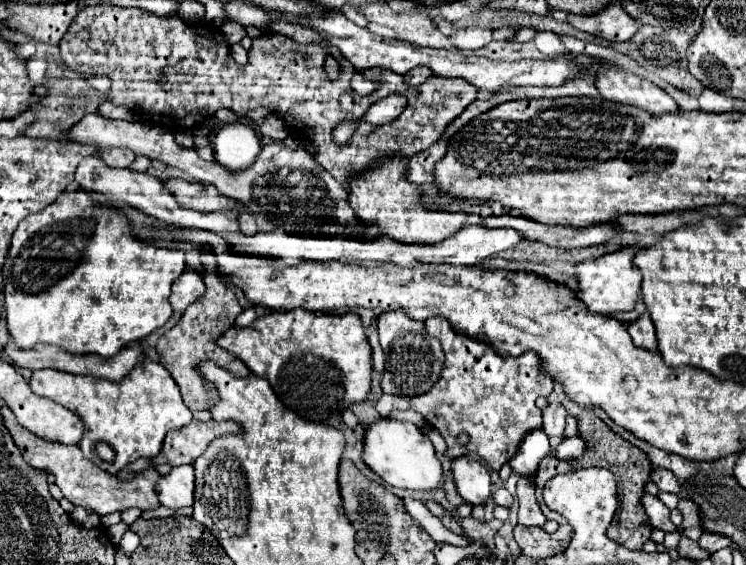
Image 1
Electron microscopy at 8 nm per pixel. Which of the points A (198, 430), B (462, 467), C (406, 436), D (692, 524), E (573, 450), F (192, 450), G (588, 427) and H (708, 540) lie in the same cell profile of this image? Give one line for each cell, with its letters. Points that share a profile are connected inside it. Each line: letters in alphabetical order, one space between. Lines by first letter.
A F
B
C
D
E
G
H

